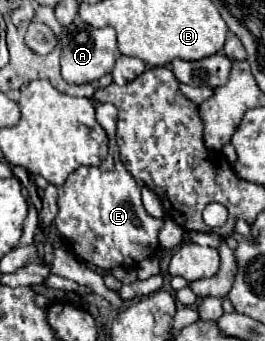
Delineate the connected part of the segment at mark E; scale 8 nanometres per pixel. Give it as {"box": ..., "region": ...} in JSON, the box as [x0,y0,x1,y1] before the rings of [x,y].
{"box":[53,102,163,270],"region":[[[97,102],[95,112],[97,122],[109,136],[109,154],[99,166],[79,166],[69,174],[65,184],[59,186],[59,214],[53,224],[67,238],[71,252],[83,262],[103,270],[113,270],[117,266],[135,268],[141,260],[157,254],[157,232],[163,220],[145,212],[141,204],[141,186],[119,160],[119,148],[115,144],[117,108],[109,102]]]}

